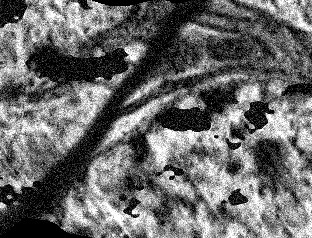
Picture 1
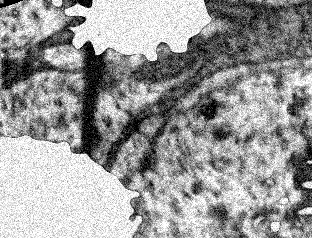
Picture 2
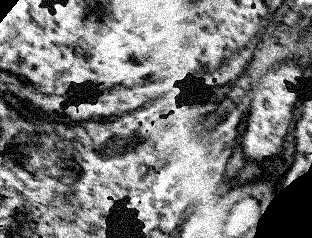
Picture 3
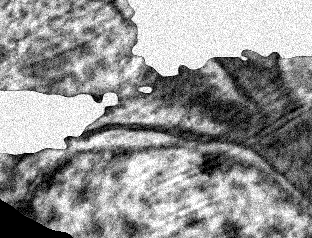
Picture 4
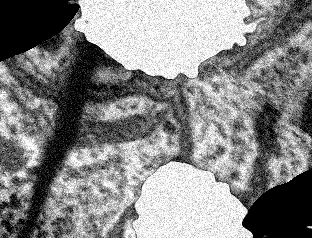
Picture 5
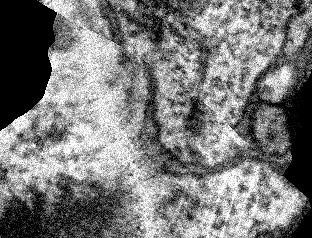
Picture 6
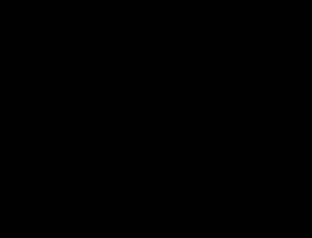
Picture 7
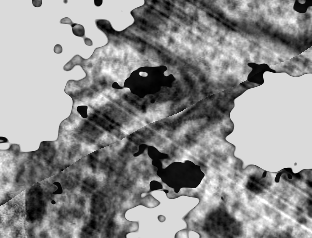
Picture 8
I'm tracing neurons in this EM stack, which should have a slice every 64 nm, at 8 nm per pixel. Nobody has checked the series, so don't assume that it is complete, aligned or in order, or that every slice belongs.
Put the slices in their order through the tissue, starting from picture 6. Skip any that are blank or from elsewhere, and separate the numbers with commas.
6, 5, 8, 3, 2, 4, 1

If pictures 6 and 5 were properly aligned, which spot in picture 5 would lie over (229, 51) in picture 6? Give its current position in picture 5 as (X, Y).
(88, 198)

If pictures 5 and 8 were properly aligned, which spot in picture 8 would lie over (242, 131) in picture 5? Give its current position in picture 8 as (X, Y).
(206, 24)

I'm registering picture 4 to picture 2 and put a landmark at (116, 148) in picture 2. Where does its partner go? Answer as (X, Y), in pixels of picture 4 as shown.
(114, 127)

